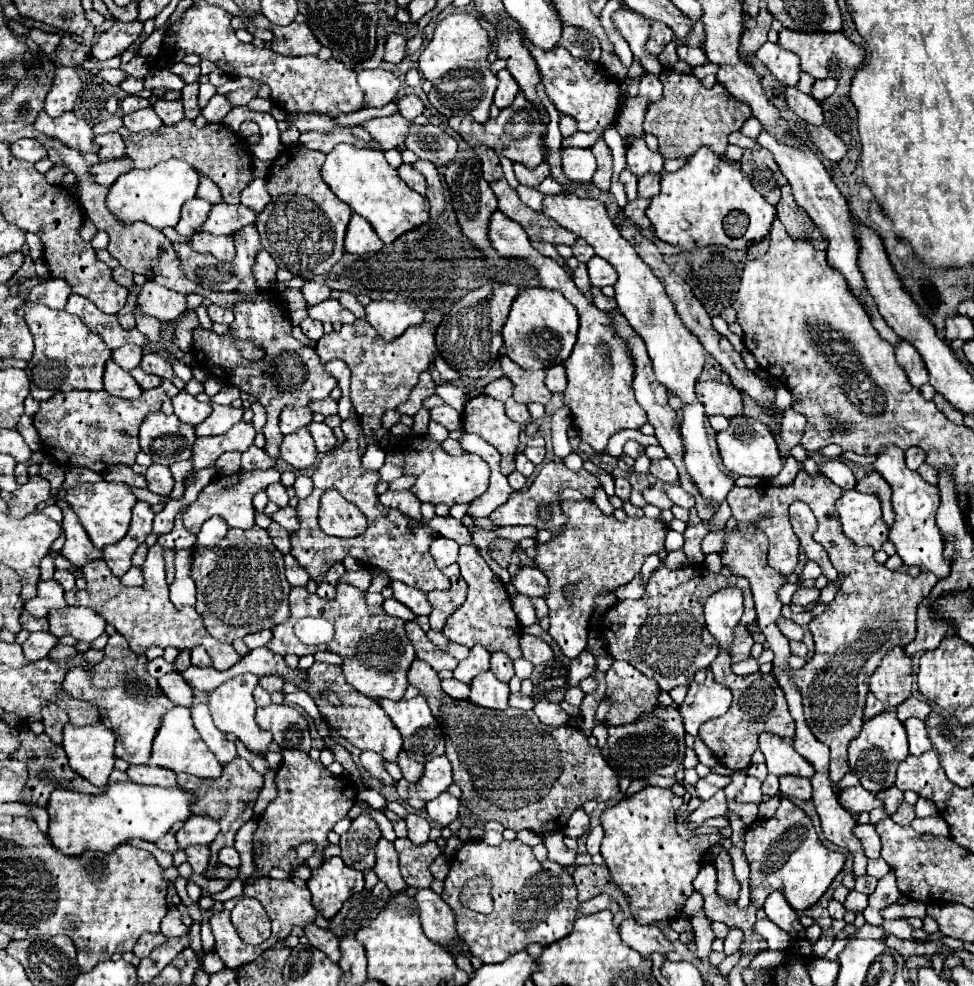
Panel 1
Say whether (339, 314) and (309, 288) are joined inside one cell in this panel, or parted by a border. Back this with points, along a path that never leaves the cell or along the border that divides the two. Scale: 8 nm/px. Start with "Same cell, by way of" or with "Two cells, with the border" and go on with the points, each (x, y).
Two cells, with the border (307, 307), (321, 304), (322, 302), (328, 300), (328, 298), (331, 298)

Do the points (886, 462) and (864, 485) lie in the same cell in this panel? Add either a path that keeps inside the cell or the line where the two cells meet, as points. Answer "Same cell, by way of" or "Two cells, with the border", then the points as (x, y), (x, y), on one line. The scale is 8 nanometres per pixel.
Two cells, with the border (873, 469), (886, 479), (886, 482), (890, 484), (892, 489), (891, 505), (894, 511), (894, 523), (889, 527)

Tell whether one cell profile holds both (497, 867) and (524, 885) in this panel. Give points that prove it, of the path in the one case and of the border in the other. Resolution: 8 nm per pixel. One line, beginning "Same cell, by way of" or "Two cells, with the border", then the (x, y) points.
Same cell, by way of (512, 870)

